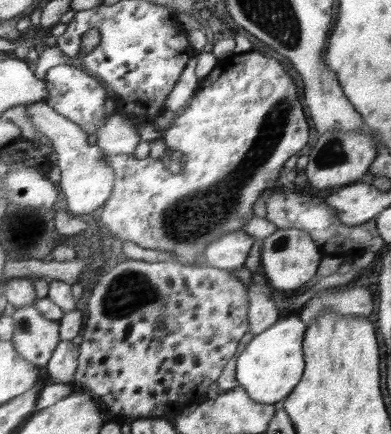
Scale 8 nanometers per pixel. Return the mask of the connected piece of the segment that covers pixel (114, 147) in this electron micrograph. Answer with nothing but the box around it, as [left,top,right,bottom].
[95,113,140,155]

